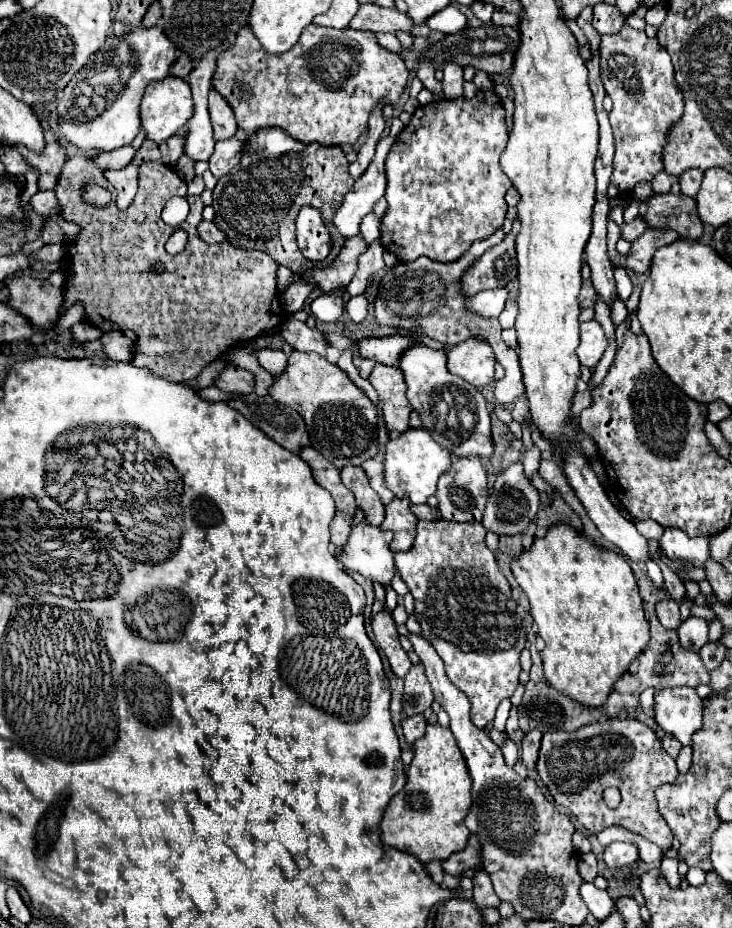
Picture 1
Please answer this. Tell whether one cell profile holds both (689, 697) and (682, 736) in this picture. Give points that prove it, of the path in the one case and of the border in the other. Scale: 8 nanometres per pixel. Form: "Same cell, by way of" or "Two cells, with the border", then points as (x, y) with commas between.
Same cell, by way of (689, 716)

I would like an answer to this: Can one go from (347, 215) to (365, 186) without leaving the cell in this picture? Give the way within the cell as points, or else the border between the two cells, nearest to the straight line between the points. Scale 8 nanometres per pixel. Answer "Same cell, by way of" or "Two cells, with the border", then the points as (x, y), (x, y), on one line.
Same cell, by way of (357, 201)

